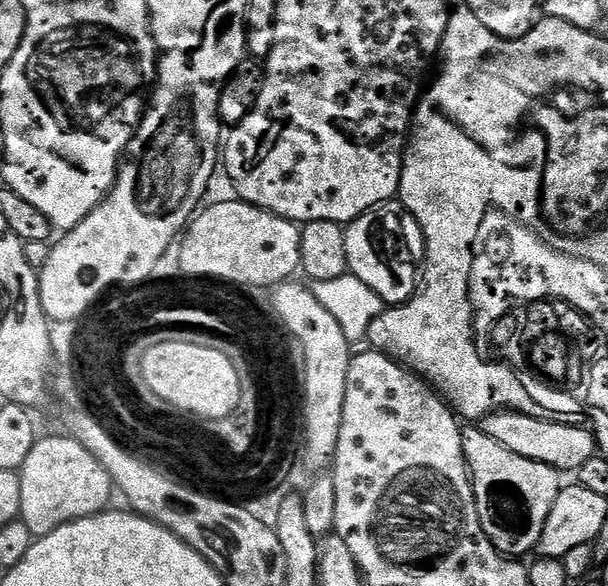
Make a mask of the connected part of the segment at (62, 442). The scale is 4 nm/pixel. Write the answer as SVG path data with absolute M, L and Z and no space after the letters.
M63 436L63 438L41 437L34 444L34 448L30 448L30 456L26 456L26 464L18 473L22 480L22 508L19 521L24 522L28 534L36 538L45 538L50 532L54 532L74 520L101 513L111 503L108 501L111 500L112 494L114 495L112 478L106 472L106 468L102 468L100 461L91 455L78 440L69 436Z

